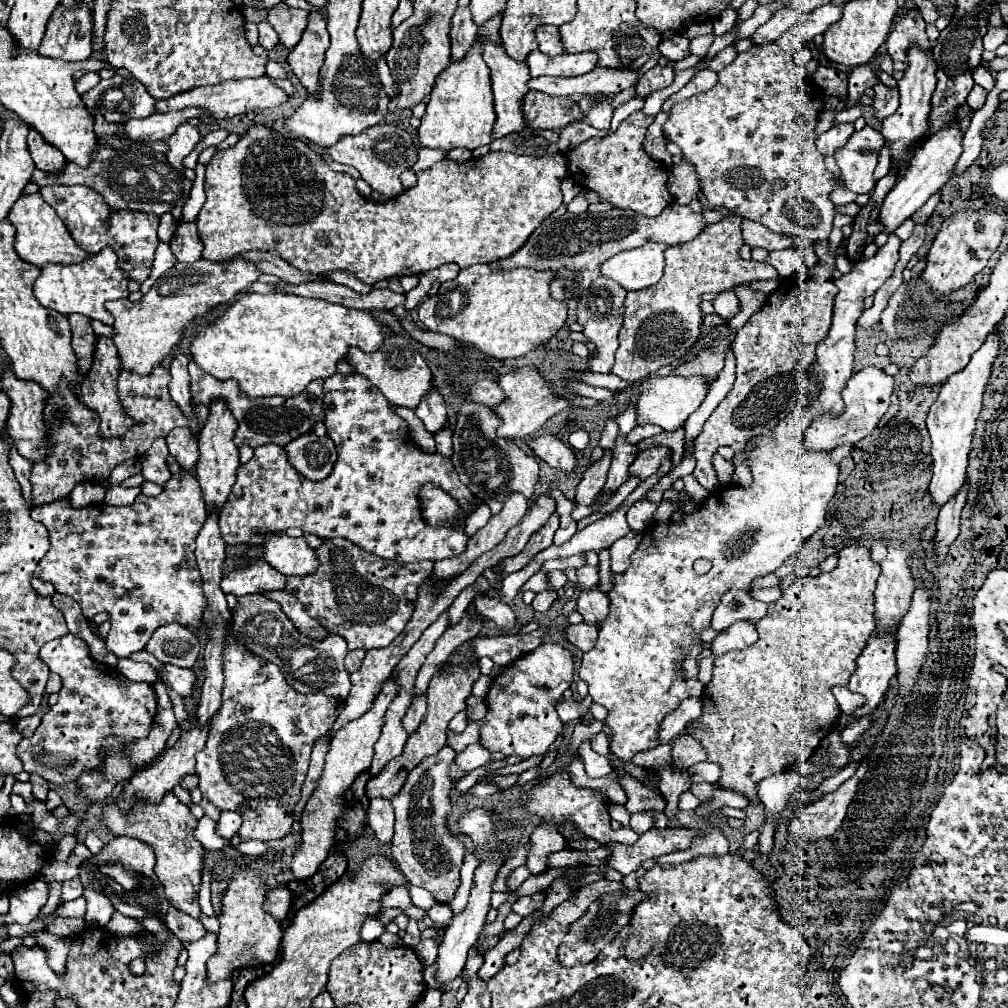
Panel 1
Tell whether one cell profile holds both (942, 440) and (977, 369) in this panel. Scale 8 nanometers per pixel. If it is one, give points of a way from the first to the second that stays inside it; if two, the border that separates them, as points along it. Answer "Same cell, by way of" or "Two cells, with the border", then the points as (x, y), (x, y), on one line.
Same cell, by way of (951, 430)

